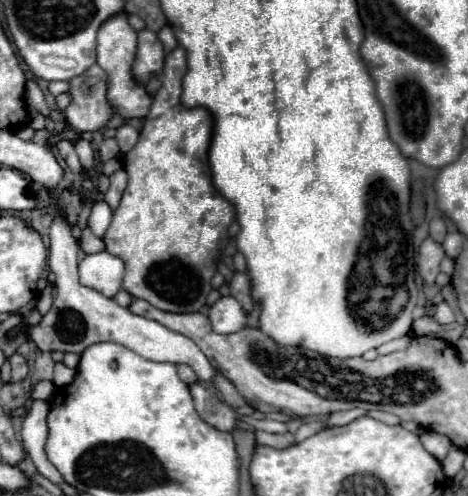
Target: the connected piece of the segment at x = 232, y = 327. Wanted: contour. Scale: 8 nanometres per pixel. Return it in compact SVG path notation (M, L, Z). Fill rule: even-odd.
M221 297L217 303L213 303L207 311L207 317L211 321L211 327L215 333L235 333L245 327L245 313L237 299Z

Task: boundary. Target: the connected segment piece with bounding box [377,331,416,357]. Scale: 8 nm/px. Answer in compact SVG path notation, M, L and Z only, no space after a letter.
M410 331L408 335L384 343L379 348L377 348L377 357L383 357L383 355L391 355L391 353L395 353L395 351L403 351L403 349L407 349L407 347L411 345L411 339L413 337L416 336L411 335Z

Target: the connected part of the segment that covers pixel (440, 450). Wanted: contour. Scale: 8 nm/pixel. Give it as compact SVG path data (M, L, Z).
M427 431L421 435L421 443L425 445L425 449L429 453L433 453L439 461L443 461L443 457L447 455L449 447L451 447L451 441L447 437L441 437L439 433L433 433L433 431Z

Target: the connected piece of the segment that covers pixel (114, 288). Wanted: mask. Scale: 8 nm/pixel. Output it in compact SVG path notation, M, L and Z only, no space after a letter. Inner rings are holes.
M107 251L87 255L79 263L79 281L81 285L87 285L105 297L113 297L121 289L123 281L123 261L119 257L109 255Z

